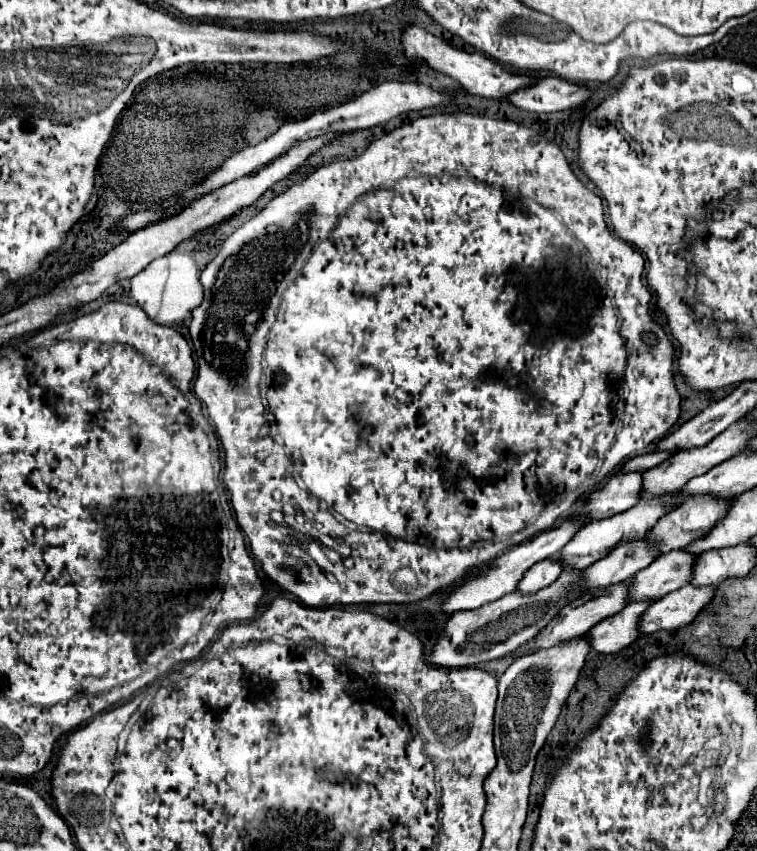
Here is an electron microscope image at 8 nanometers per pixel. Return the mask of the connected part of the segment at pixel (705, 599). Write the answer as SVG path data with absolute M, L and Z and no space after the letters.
M689 583L687 587L681 587L679 591L667 593L659 603L653 603L643 613L641 619L641 633L655 633L659 629L675 631L683 625L689 625L697 613L713 601L717 591L717 585L711 587L695 587Z

